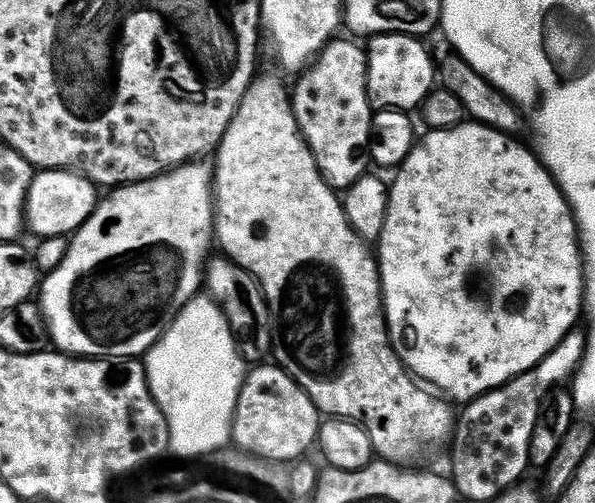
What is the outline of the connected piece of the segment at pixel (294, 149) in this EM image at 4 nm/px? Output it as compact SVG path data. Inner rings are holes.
M257 75L246 90L220 147L215 149L214 156L214 207L216 209L215 239L224 247L223 255L240 268L245 268L260 283L268 309L272 311L274 325L274 360L283 368L296 385L316 403L317 409L325 417L362 422L364 429L370 434L373 453L381 461L392 466L397 464L416 464L424 456L424 451L431 444L447 445L454 436L453 405L447 399L433 394L427 387L421 386L411 372L400 361L400 355L392 349L392 339L388 336L388 320L384 317L384 290L380 286L380 265L377 257L370 249L369 241L363 240L348 224L341 197L322 178L316 165L316 159L304 137L300 135L300 127L296 115L292 112L290 88L276 76Z

